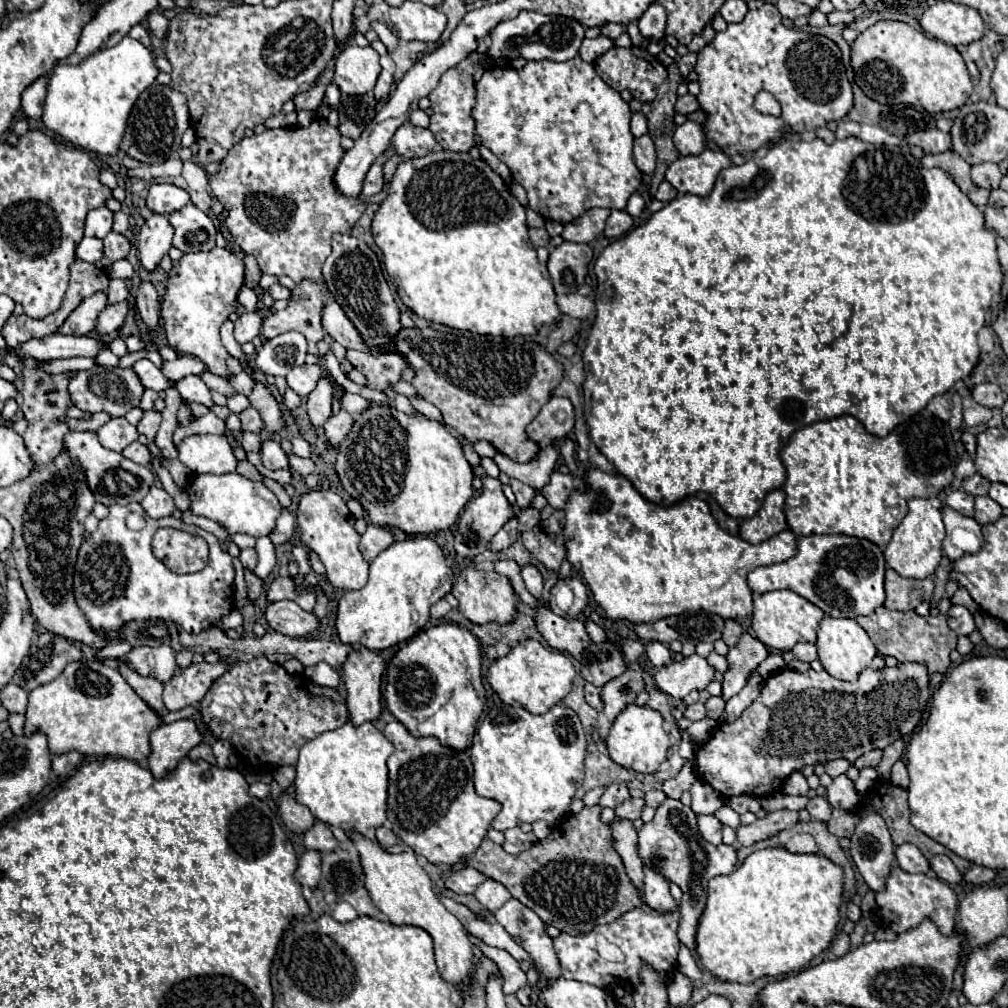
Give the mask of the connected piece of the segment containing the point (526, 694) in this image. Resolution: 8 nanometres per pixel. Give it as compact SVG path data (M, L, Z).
M533 639L513 645L505 657L495 659L489 667L489 683L499 699L507 705L521 705L533 715L541 715L559 703L571 691L573 677L575 669L565 653L551 651Z

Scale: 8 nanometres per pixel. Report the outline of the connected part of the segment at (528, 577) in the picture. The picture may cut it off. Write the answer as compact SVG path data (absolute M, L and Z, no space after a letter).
M523 565L521 567L521 577L523 577L525 587L529 589L529 593L533 597L541 595L541 599L545 599L543 597L543 577L541 577L541 571L535 565Z

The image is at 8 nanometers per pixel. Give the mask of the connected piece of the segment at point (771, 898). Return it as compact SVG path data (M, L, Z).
M775 847L775 849L763 849L763 851L755 851L753 855L749 855L745 859L745 863L741 867L737 867L731 875L721 875L721 877L713 877L709 881L709 891L707 891L707 905L699 917L699 925L697 925L697 935L695 935L695 955L697 955L697 963L701 965L701 969L705 969L707 973L711 973L713 977L721 979L721 981L731 981L731 983L753 983L755 979L759 977L765 977L765 975L771 975L771 977L777 977L777 975L785 975L785 973L791 973L791 971L799 971L803 969L813 957L821 955L833 935L835 935L835 929L837 929L837 923L839 923L839 905L841 905L841 885L843 881L843 871L841 867L837 867L835 863L831 863L829 859L821 857L821 855L793 855L793 853L787 853L785 849L781 847Z

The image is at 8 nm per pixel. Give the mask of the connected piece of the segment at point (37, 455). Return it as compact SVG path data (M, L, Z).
M21 355L19 357L21 363L21 377L23 377L23 405L21 411L27 419L27 431L23 433L25 445L29 449L29 453L35 459L37 467L45 467L45 463L53 461L63 449L63 441L65 435L69 433L69 427L61 421L61 417L67 417L67 409L73 405L71 397L69 397L69 381L73 377L73 373L59 373L59 375L51 375L47 371L43 371L43 363L39 359Z

